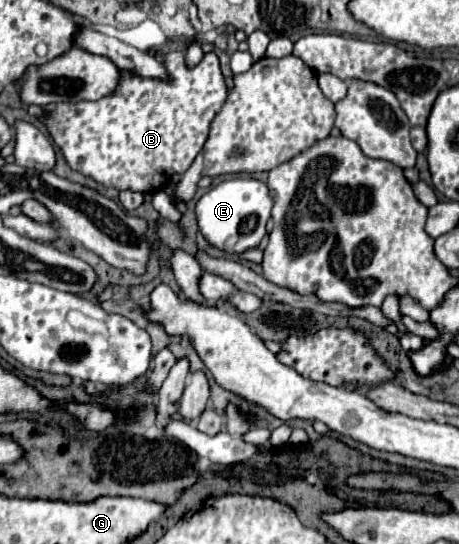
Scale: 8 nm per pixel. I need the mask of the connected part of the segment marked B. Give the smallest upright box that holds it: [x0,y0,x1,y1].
[45,51,227,193]

